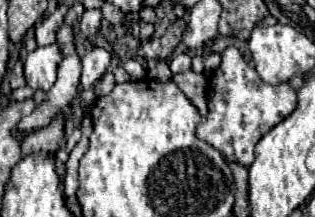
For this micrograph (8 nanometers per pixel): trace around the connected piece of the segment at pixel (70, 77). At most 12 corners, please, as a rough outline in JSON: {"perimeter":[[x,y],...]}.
{"perimeter":[[58,29],[64,61],[48,101],[18,123],[22,131],[38,131],[52,117],[70,113],[78,95],[80,57],[74,31]]}

